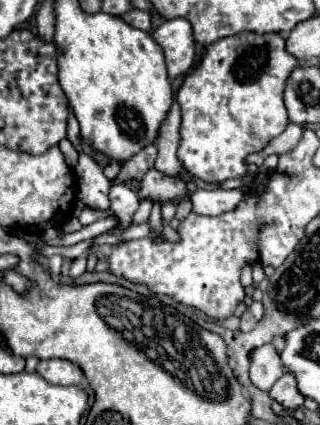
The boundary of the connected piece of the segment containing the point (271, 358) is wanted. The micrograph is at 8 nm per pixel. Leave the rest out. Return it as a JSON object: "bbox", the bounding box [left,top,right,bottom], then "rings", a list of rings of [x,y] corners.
{"bbox":[251,345,283,391],"rings":[[[263,345],[259,349],[253,351],[251,355],[251,383],[257,387],[257,389],[263,389],[263,391],[269,391],[273,387],[273,383],[283,375],[283,365],[281,365],[281,359],[279,355],[275,353],[273,345]]]}

